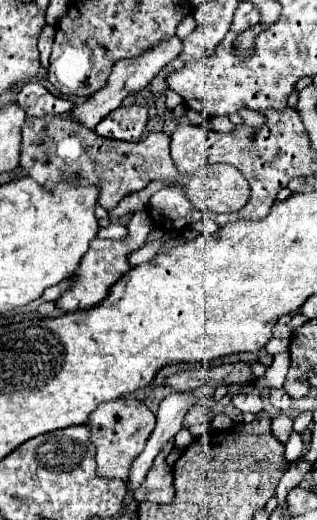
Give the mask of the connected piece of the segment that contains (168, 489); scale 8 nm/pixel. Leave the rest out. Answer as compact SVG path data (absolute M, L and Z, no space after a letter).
M165 446L157 460L153 460L153 466L149 474L145 476L145 482L133 492L133 498L137 502L171 502L173 500L173 474L171 468L165 464L165 458L169 454L171 446Z

